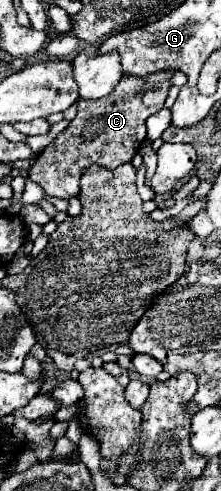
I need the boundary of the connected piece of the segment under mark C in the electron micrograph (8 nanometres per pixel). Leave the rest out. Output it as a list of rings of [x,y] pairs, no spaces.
[[[175,71],[153,73],[153,77],[121,77],[119,85],[109,97],[77,103],[77,117],[49,143],[37,157],[35,165],[29,169],[31,181],[41,185],[45,195],[57,199],[71,199],[79,195],[81,171],[97,163],[107,169],[115,169],[123,163],[131,163],[139,145],[145,141],[145,121],[149,115],[163,109],[169,95],[171,77]]]

